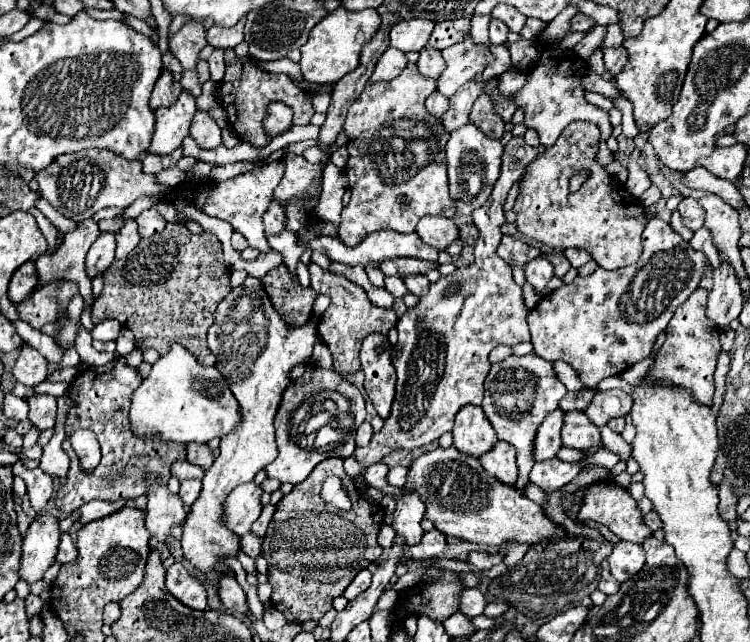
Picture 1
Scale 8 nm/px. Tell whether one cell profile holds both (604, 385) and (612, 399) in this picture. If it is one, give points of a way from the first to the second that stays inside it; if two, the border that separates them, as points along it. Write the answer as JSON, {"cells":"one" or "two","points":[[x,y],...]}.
{"cells":"two","points":[[597,390],[601,390],[602,392],[607,392],[607,390],[623,390],[628,394],[632,394]]}

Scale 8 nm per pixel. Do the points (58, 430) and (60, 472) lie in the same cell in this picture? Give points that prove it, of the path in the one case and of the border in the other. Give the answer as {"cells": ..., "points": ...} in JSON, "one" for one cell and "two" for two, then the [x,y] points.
{"cells":"one","points":[[59,471]]}

